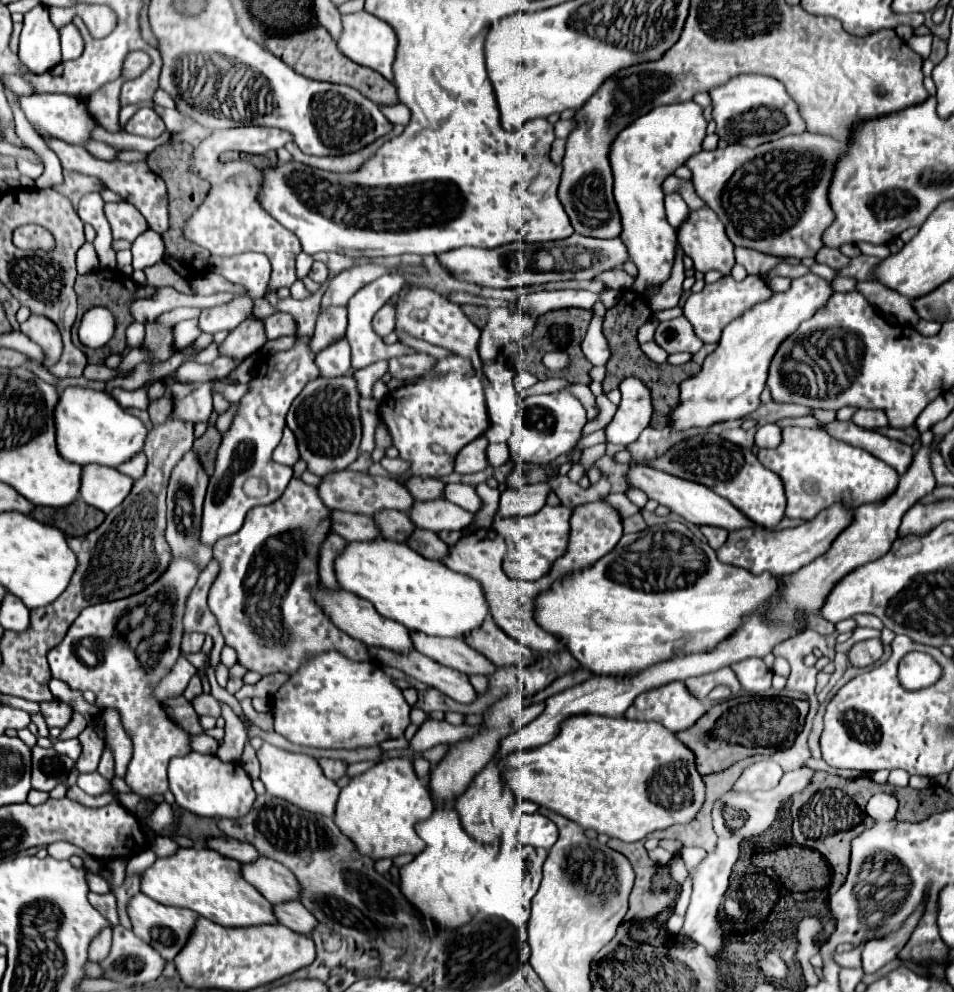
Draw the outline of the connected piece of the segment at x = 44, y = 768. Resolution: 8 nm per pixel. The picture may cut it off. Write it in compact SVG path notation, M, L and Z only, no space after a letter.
M33 746L33 778L31 784L35 790L51 792L57 784L67 782L69 772L75 768L71 758L57 754L53 748Z

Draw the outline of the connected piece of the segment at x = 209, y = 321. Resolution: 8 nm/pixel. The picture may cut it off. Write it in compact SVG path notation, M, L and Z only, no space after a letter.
M235 298L225 306L207 308L199 316L199 330L205 334L215 334L221 330L231 332L237 328L237 324L245 320L245 314L251 308L251 304L253 302L249 298Z

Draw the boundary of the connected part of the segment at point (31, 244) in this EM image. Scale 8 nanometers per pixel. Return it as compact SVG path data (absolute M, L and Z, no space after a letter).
M27 224L27 226L19 226L15 230L15 236L13 236L13 242L15 246L19 248L43 248L43 250L51 250L53 248L53 236L41 228L41 226L35 226L35 224Z

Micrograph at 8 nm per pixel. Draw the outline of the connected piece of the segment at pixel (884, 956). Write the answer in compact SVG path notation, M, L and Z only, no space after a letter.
M917 910L907 922L905 926L895 932L895 934L889 934L887 938L883 940L869 940L865 946L863 946L863 972L865 974L873 974L877 970L881 970L885 964L889 964L891 960L897 958L899 950L905 946L905 942L909 940L915 924L919 922L921 918L921 910Z

